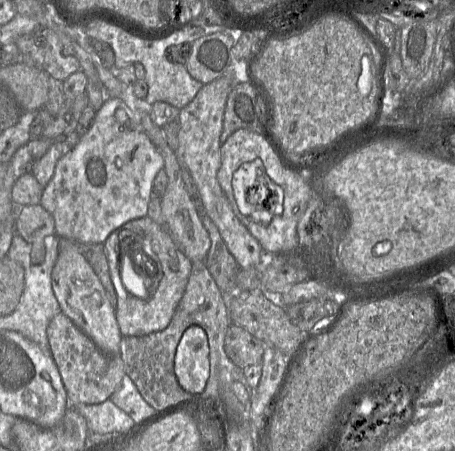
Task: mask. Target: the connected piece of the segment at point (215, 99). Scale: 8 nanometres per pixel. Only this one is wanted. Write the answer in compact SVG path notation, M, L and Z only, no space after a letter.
M234 58L233 70L230 73L204 84L193 100L180 109L178 117L180 125L179 146L175 152L180 168L186 168L191 173L206 211L217 226L228 250L240 268L250 269L256 268L260 264L264 249L236 217L217 180L217 173L221 165L221 146L223 143L220 137L223 130L224 109L227 96L232 89L233 78L236 83L246 83L245 59L237 60Z

